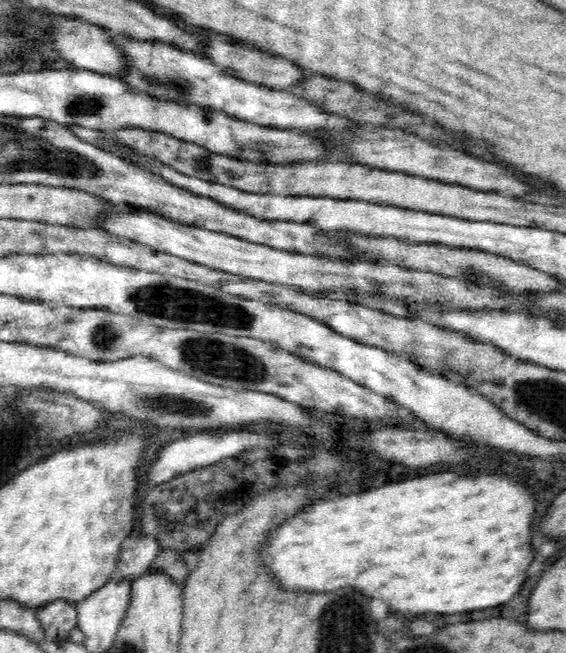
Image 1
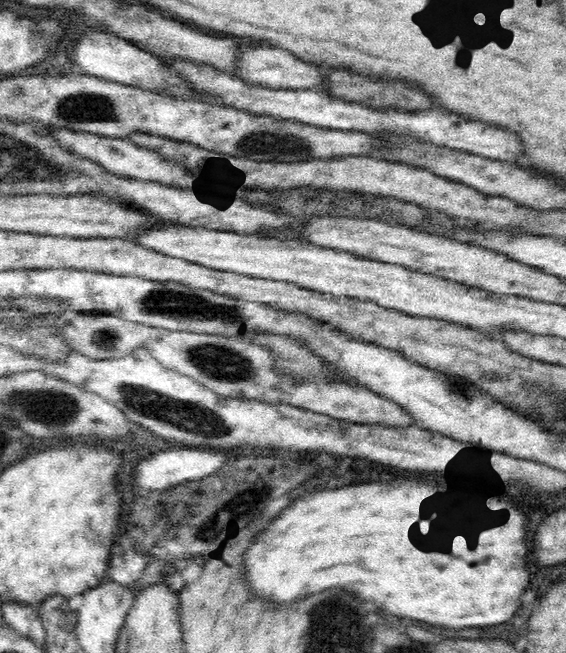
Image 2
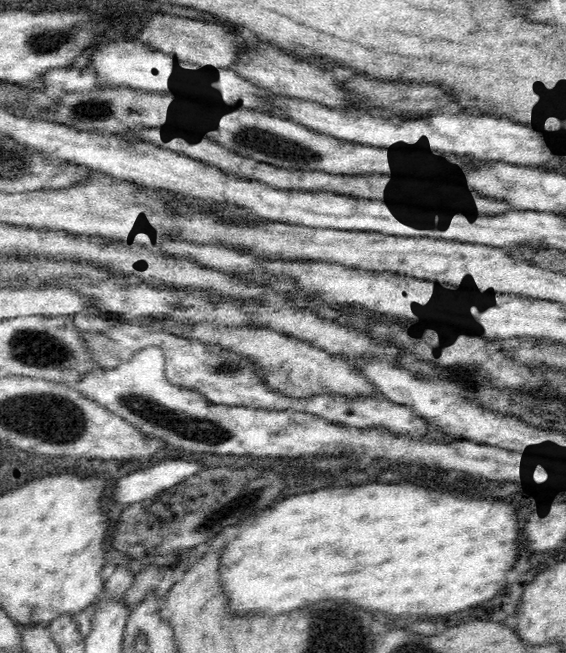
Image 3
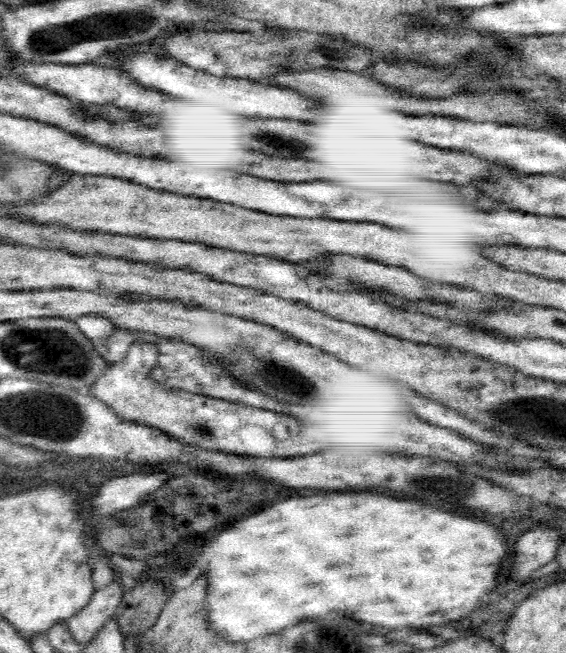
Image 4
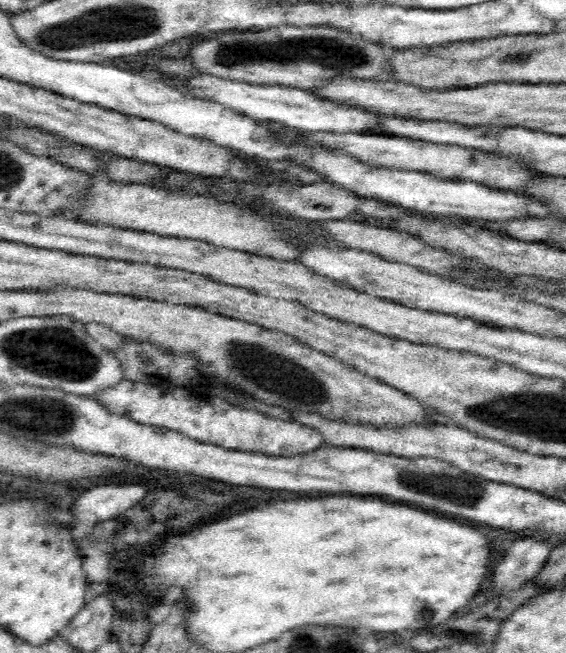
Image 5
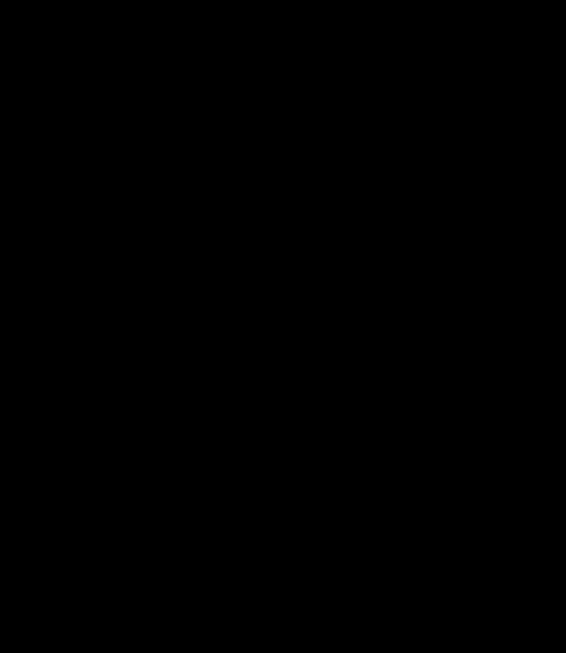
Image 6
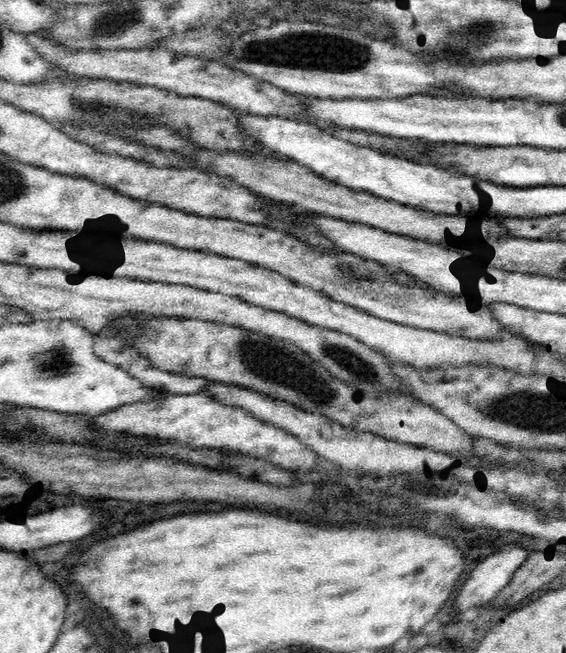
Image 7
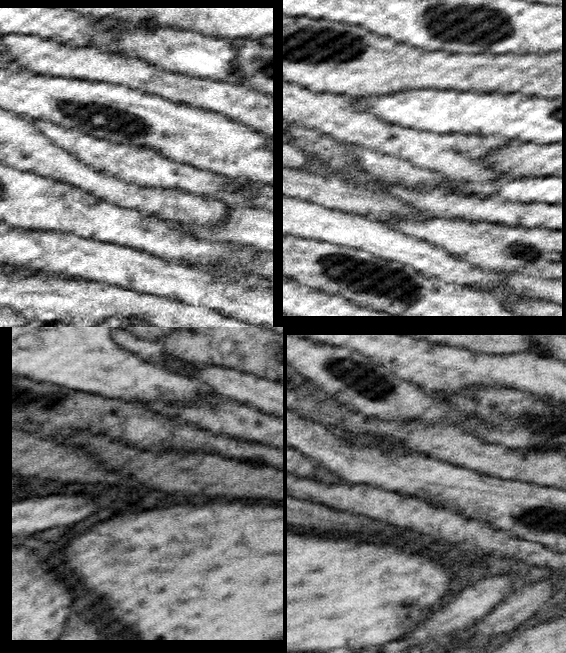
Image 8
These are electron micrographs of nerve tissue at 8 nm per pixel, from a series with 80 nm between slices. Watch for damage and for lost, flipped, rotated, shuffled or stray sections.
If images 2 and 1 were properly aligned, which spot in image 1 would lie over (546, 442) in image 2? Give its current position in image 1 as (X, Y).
(546, 444)

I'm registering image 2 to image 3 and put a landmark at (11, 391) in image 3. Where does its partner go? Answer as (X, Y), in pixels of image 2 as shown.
(11, 380)

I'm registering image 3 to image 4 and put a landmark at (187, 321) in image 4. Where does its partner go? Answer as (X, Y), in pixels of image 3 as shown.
(200, 330)

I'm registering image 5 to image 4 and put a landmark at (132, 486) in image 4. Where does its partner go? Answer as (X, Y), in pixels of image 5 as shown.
(132, 486)

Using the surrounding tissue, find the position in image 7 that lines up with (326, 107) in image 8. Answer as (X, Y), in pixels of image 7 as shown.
(327, 115)

